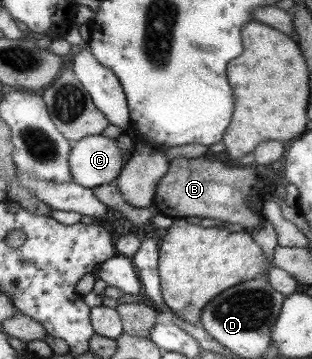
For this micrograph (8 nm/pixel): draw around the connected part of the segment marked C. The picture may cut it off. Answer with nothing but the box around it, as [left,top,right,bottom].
[68,134,123,189]

